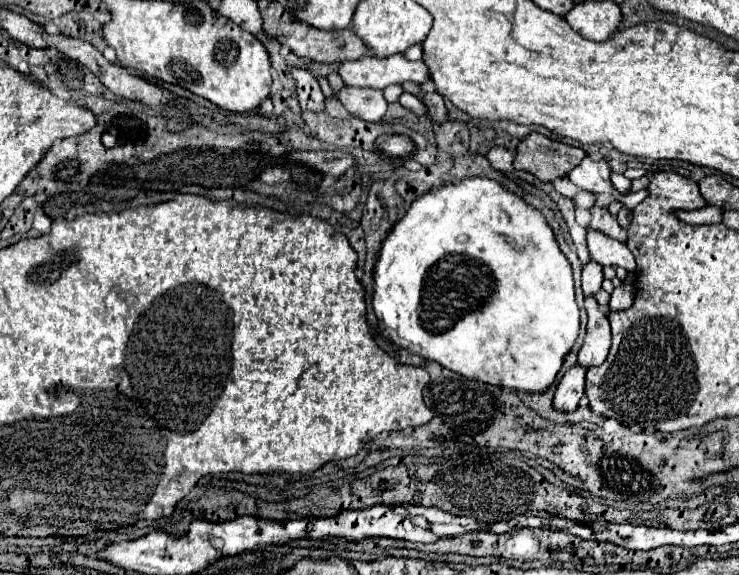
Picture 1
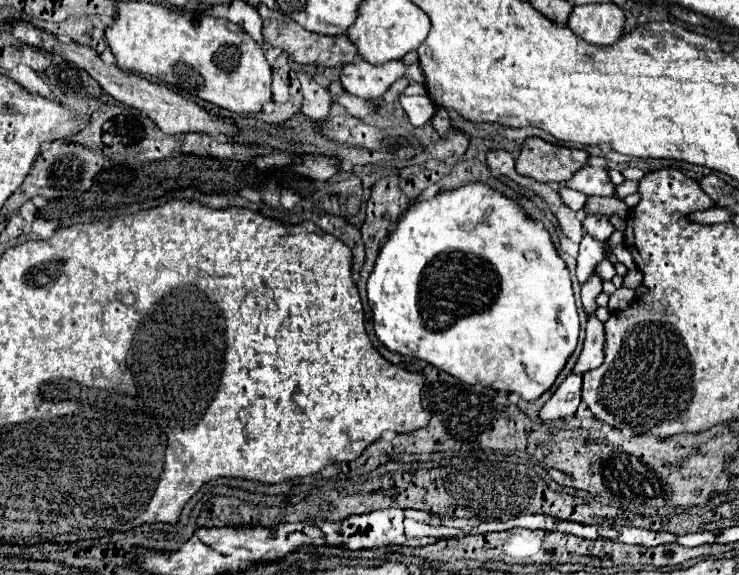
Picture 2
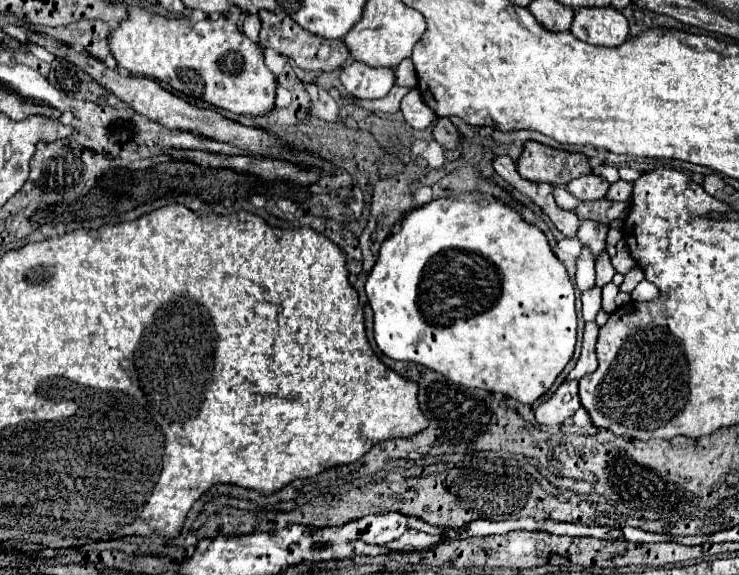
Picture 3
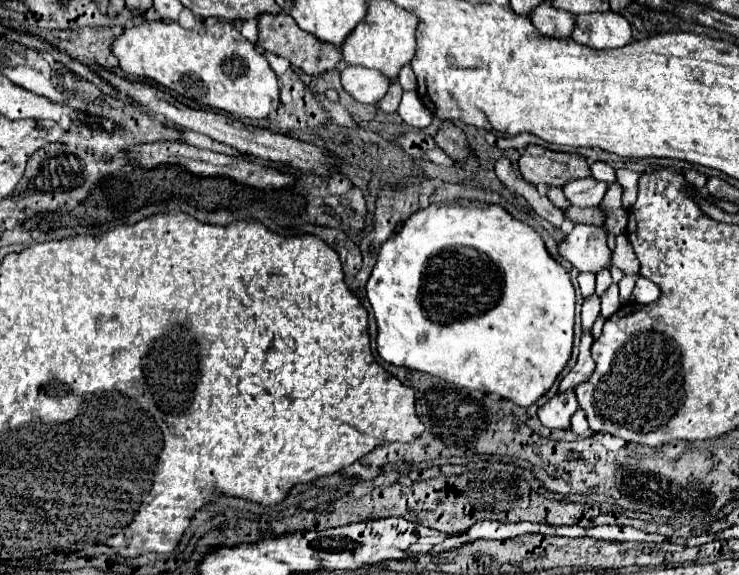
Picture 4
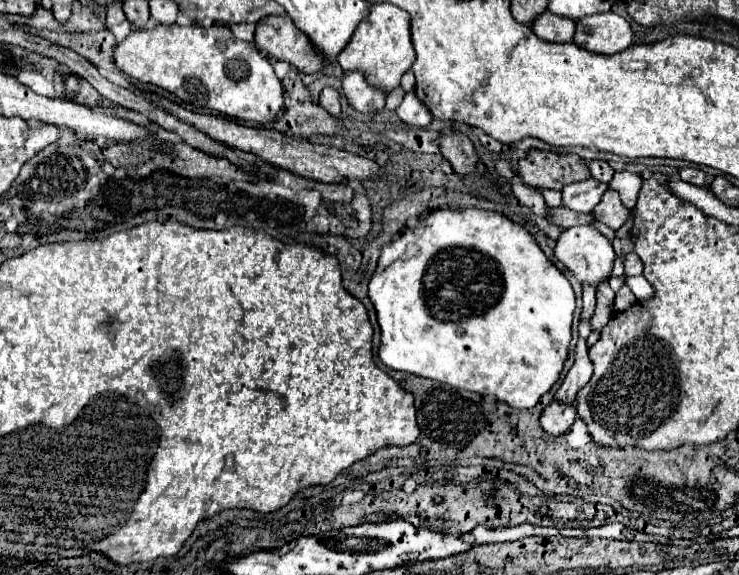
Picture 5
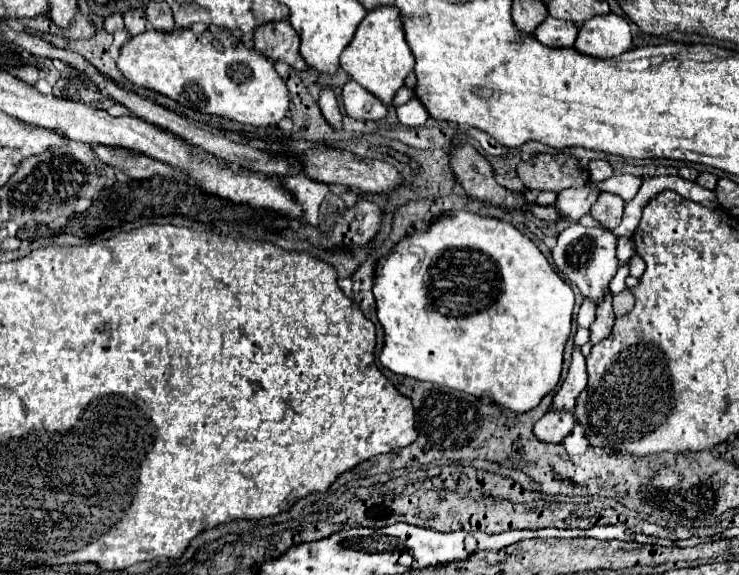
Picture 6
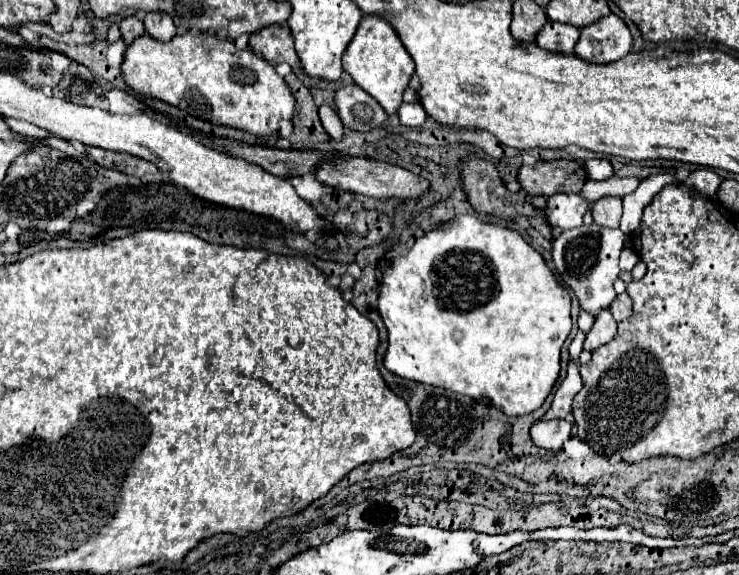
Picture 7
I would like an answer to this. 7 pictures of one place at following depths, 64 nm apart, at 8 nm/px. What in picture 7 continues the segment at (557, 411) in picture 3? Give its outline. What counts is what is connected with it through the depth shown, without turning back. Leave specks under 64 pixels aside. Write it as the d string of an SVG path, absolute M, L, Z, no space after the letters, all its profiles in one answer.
M540 420L530 428L530 436L536 446L546 450L560 450L562 444L570 438L572 422L560 420Z

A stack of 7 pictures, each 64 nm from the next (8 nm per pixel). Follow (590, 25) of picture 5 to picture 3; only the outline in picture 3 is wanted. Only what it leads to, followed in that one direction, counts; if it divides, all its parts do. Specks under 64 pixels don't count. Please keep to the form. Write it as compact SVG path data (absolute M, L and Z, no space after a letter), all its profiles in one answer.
M612 6L580 8L574 14L570 32L592 46L618 46L628 38L628 20Z

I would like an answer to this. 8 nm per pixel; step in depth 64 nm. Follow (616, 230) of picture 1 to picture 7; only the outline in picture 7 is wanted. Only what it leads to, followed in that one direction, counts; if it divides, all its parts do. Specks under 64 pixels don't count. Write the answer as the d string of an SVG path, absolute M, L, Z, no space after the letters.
M598 224L572 228L568 232L562 232L554 240L552 260L554 260L556 272L562 280L562 284L568 290L574 290L574 294L580 300L580 308L584 308L586 312L590 312L594 316L602 308L608 308L612 304L612 300L616 298L612 284L620 274L618 258L620 258L624 240L626 240L626 236L620 230L604 228L604 226L598 226Z

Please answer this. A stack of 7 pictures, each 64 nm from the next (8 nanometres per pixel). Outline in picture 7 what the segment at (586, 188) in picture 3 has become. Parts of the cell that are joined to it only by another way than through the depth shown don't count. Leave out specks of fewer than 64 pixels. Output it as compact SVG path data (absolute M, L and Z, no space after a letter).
M556 194L548 198L546 218L554 228L570 230L582 226L582 216L588 208L590 202L582 194Z

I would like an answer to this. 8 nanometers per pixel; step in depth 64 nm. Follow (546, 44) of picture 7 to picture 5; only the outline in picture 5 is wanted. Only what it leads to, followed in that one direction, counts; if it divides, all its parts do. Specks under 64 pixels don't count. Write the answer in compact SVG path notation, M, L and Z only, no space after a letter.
M548 10L536 16L536 20L532 22L534 34L548 42L570 42L574 36L574 28L576 28L574 20L568 20L566 16L560 18Z

